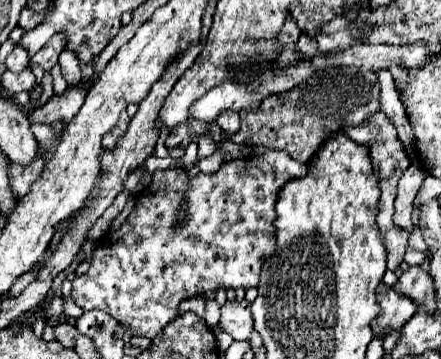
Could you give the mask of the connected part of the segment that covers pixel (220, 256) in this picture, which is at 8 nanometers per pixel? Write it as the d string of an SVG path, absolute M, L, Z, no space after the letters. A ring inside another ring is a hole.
M266 150L264 154L260 156L254 156L254 158L236 158L236 160L230 160L230 162L222 162L220 170L214 172L214 174L196 174L196 176L188 176L186 170L156 170L152 174L152 182L150 186L146 186L138 196L136 196L136 206L134 210L130 212L130 216L126 218L126 222L122 224L120 230L116 232L110 232L108 236L102 236L100 242L96 242L96 250L92 254L92 262L90 262L90 268L86 274L78 276L78 280L72 282L72 298L74 302L82 308L82 310L104 310L108 312L112 318L116 318L128 332L132 332L132 336L146 336L146 338L154 338L170 320L176 318L178 314L178 306L196 296L196 294L206 294L206 292L214 292L218 288L252 288L252 286L258 286L258 280L260 280L260 270L262 270L262 264L274 254L276 246L276 230L274 230L274 218L276 218L276 198L278 198L278 192L282 190L282 186L294 178L302 178L308 174L308 166L294 160L292 156L288 156L286 152L278 152L278 150ZM186 204L186 216L180 218L180 212L182 212L182 206Z

